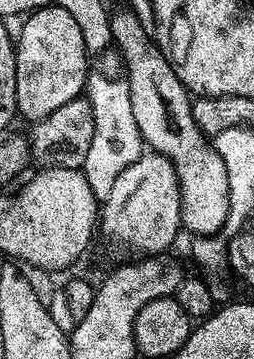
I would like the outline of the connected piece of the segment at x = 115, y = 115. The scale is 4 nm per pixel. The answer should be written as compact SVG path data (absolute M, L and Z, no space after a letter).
M91 73L86 80L84 97L90 101L94 135L92 148L88 148L85 164L80 168L88 180L88 188L99 200L105 200L108 192L112 192L112 184L116 184L116 176L128 168L144 152L144 143L140 129L133 120L131 101L129 100L129 84L121 77L109 78L106 74Z

